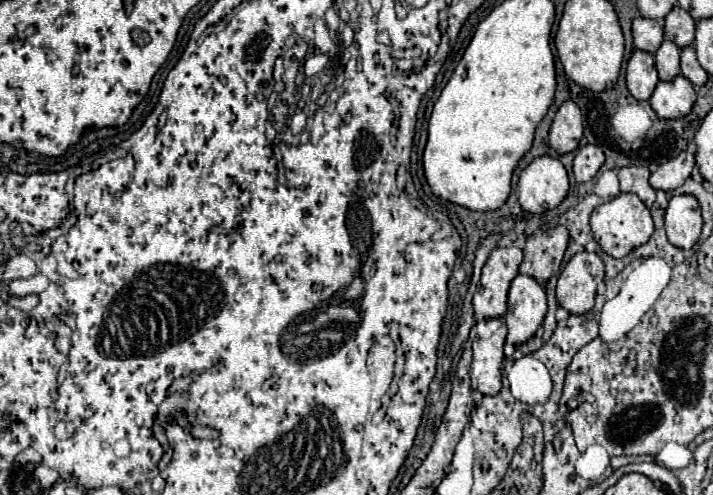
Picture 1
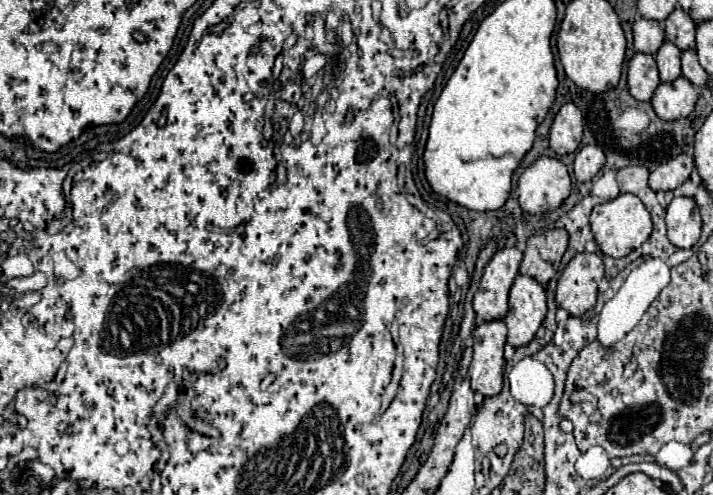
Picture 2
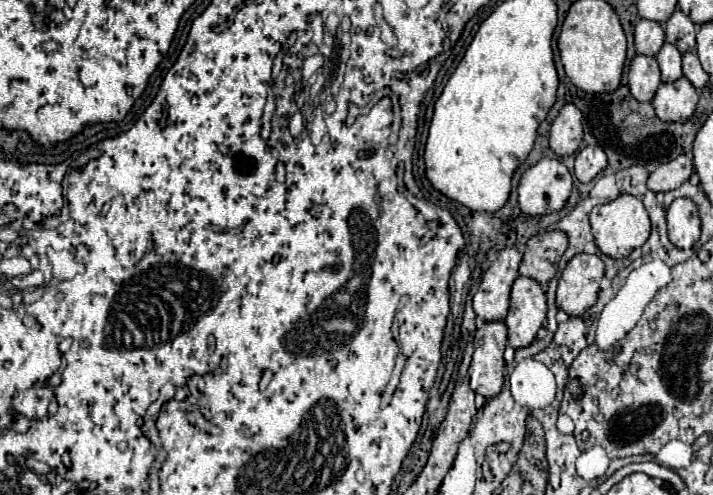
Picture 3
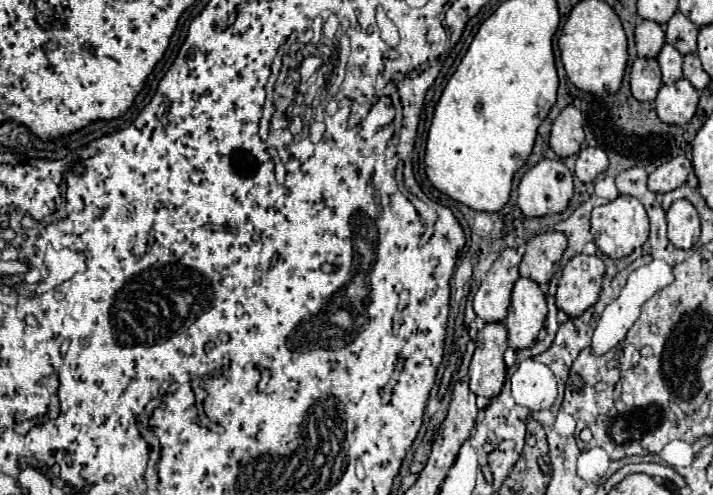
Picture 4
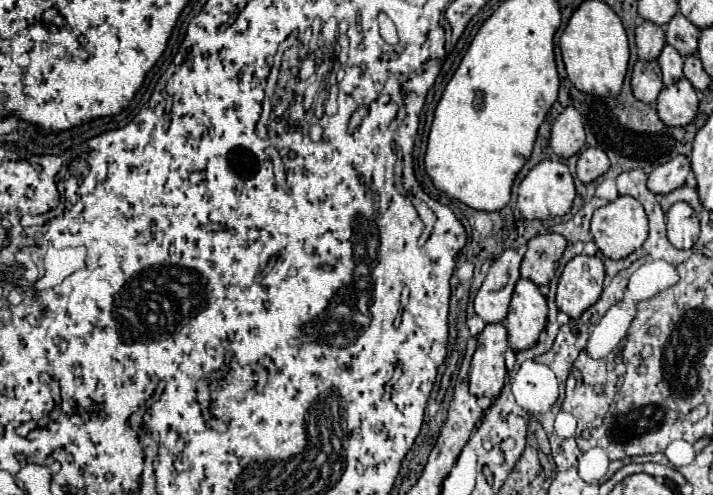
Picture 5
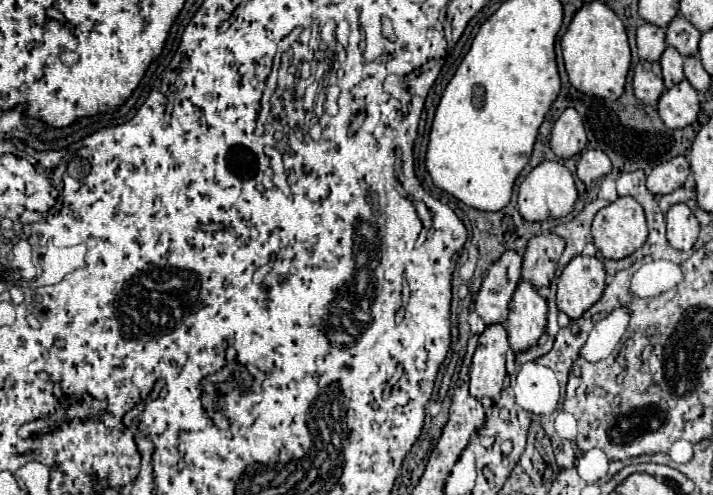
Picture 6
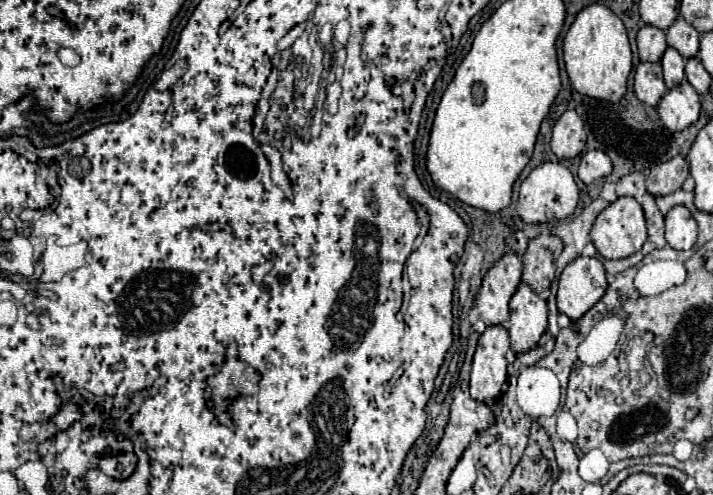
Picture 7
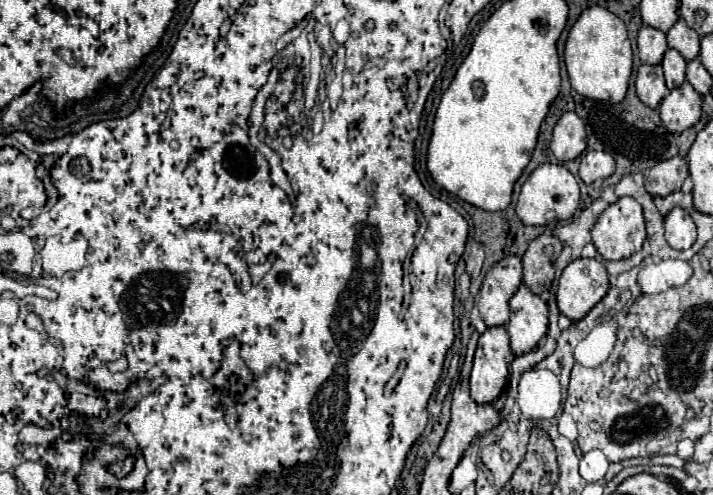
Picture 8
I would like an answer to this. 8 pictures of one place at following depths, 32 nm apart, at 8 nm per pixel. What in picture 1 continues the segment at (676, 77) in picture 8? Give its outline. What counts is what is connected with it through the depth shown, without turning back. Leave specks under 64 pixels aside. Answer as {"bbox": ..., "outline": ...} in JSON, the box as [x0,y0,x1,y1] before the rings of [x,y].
{"bbox":[654,40,680,80],"outline":[[[664,40],[662,46],[656,50],[654,58],[660,80],[672,80],[680,74],[680,48],[674,42]]]}

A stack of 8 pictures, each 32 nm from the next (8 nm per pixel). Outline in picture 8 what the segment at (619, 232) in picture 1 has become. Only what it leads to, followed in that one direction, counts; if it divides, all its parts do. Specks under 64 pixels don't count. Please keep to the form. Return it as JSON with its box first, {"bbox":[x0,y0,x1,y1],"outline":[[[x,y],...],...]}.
{"bbox":[592,196,646,260],"outline":[[[624,196],[610,204],[592,228],[592,242],[606,260],[622,260],[642,248],[646,226],[642,208],[636,200]]]}

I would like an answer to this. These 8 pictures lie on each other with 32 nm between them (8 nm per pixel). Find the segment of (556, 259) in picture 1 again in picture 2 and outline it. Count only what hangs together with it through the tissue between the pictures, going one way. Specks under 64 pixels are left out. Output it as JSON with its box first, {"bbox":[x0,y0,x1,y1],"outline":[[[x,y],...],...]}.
{"bbox":[520,228,568,284],"outline":[[[554,228],[530,236],[526,242],[524,260],[520,264],[520,274],[526,274],[540,284],[546,284],[558,272],[566,248],[568,232],[564,228]]]}

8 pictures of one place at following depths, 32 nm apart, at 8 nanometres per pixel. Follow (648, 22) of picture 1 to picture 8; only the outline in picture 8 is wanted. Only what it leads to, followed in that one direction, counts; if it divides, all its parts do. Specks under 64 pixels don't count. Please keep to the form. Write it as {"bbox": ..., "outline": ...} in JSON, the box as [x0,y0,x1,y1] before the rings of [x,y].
{"bbox":[638,26,666,64],"outline":[[[642,26],[638,32],[638,54],[644,64],[658,64],[666,52],[666,34],[652,26]]]}

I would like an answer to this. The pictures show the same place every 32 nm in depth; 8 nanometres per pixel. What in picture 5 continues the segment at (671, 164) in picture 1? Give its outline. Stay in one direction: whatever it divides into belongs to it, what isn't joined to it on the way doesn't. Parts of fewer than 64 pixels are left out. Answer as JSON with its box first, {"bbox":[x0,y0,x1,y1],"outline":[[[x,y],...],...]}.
{"bbox":[648,156,690,194],"outline":[[[676,156],[674,160],[654,168],[648,176],[648,190],[654,194],[668,194],[684,186],[690,174],[690,160],[686,156]]]}

